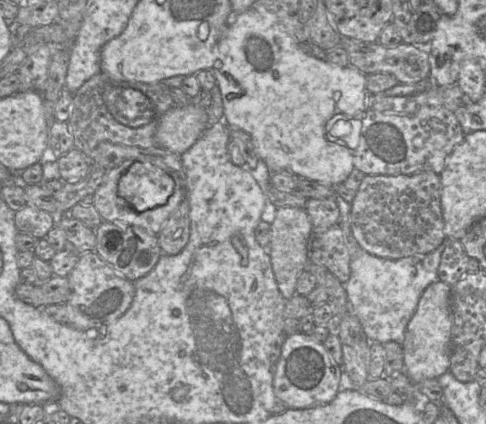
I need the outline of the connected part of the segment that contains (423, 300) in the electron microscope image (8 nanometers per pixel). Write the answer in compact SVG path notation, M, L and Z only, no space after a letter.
M438 280L422 293L407 324L403 347L404 372L417 385L425 379L437 379L449 370L451 356L451 286Z

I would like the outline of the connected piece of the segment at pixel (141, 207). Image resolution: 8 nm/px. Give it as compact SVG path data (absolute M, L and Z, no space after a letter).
M136 162L120 177L118 195L139 212L164 205L174 191L173 178L150 162Z

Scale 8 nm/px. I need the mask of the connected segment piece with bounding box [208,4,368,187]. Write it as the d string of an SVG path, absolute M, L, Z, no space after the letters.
M254 4L249 9L239 13L235 17L235 20L230 26L226 36L221 40L219 39L217 43L217 50L219 52L220 60L217 59L214 63L214 68L211 67L208 70L213 74L216 79L216 84L220 88L227 125L229 128L240 129L250 135L255 151L267 166L269 176L281 170L289 170L298 175L300 178L313 180L332 187L344 182L354 168L353 156L350 149L346 145L330 141L326 138L324 126L325 123L334 115L343 114L345 116L355 118L355 116L367 110L367 75L359 71L354 66L333 65L327 60L320 60L307 55L299 48L298 43L288 33L278 17L262 5Z

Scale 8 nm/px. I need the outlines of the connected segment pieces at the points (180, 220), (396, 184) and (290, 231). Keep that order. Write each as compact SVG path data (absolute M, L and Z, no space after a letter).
M184 199L170 214L158 233L162 252L167 255L180 253L189 242L190 231L190 206L188 200Z
M365 175L350 204L350 227L360 247L382 258L400 259L435 250L445 240L440 175Z
M279 207L271 223L271 239L267 252L270 256L272 270L281 295L285 300L296 294L296 282L299 274L308 262L309 244L313 226L303 208Z

